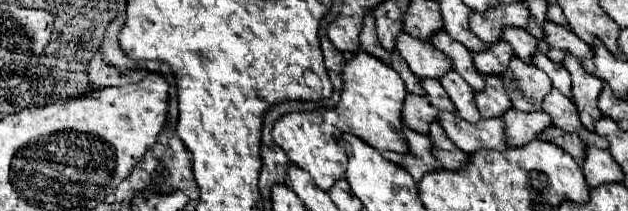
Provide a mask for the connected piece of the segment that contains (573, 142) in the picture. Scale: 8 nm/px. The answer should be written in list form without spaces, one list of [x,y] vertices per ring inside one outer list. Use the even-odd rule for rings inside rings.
[[[551,126],[545,130],[545,134],[539,134],[541,140],[547,140],[547,142],[553,142],[555,146],[563,148],[567,154],[573,156],[573,160],[581,166],[583,158],[585,158],[585,144],[581,142],[581,138],[577,134],[567,134],[563,132],[561,128],[557,126]]]

